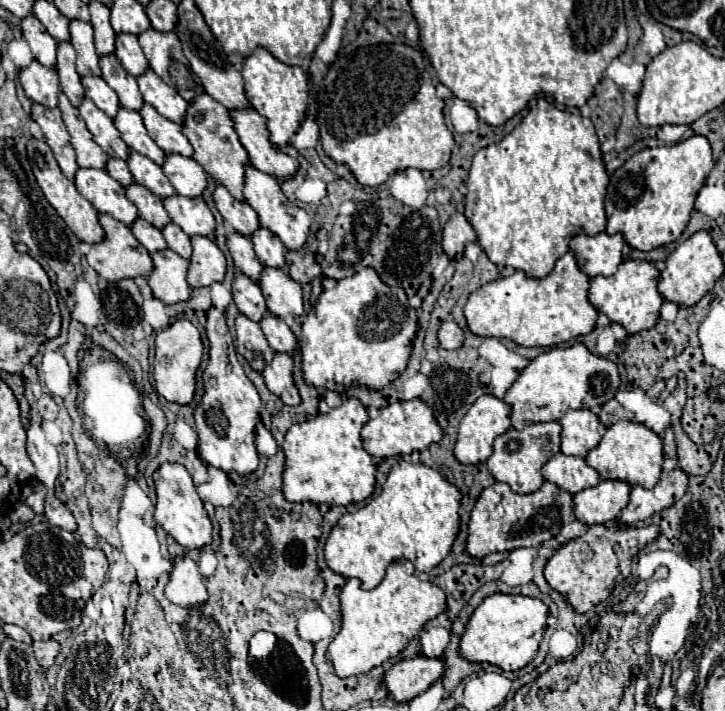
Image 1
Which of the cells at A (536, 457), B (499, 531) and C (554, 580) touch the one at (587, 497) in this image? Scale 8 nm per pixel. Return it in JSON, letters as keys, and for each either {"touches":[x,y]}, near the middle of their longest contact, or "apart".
{"A":"apart","B":{"touches":[572,506]},"C":{"touches":[598,523]}}

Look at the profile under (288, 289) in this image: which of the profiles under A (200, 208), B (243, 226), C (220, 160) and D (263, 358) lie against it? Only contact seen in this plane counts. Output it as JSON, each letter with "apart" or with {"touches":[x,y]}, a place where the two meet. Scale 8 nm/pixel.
{"A":"apart","B":"apart","C":"apart","D":"apart"}

